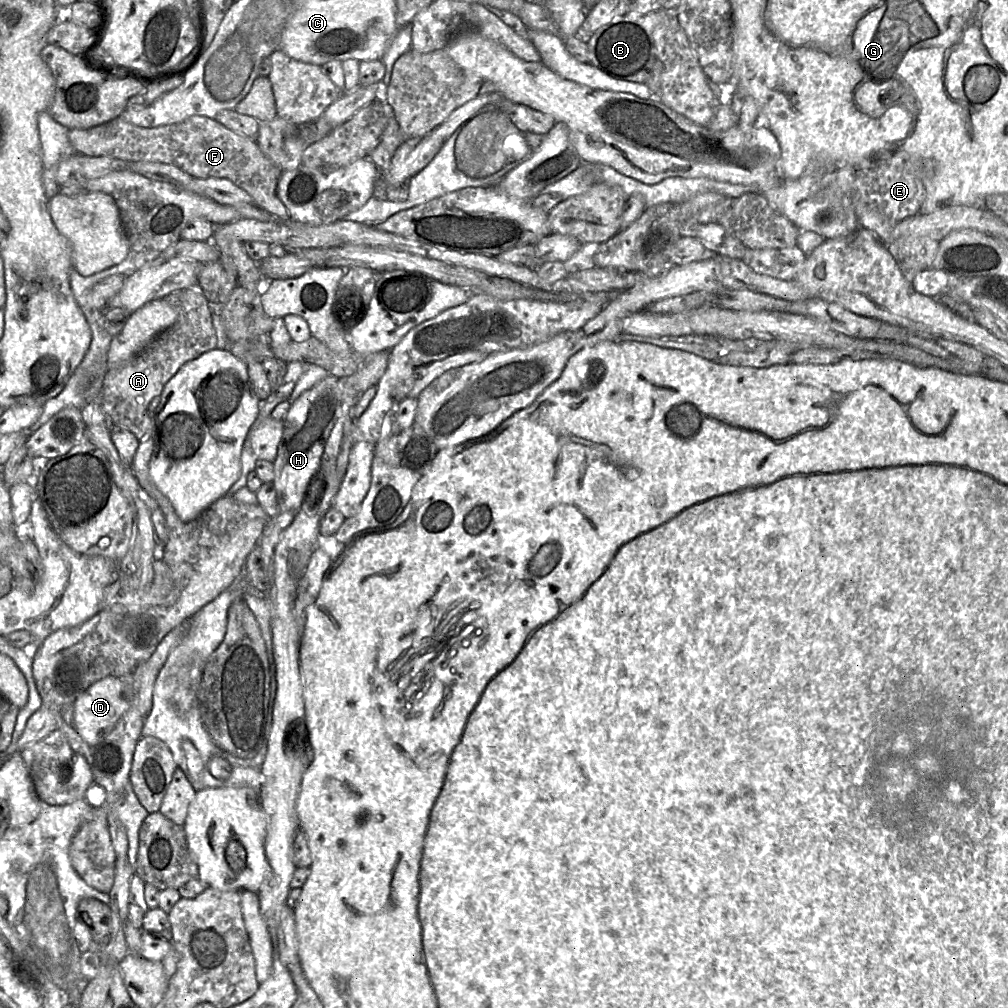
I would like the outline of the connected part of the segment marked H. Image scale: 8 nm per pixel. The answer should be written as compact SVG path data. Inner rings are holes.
M329 374L291 403L274 464L274 484L280 512L292 518L303 503L312 478L320 471L321 456L341 414L342 381Z

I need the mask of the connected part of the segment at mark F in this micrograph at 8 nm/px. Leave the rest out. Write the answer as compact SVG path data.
M192 116L182 122L146 128L133 125L117 117L88 129L70 129L69 141L77 153L87 156L107 156L124 161L161 162L183 170L195 178L224 178L250 195L254 203L278 219L289 220L289 211L277 195L277 184L282 170L261 151L255 139L232 131L206 116Z

